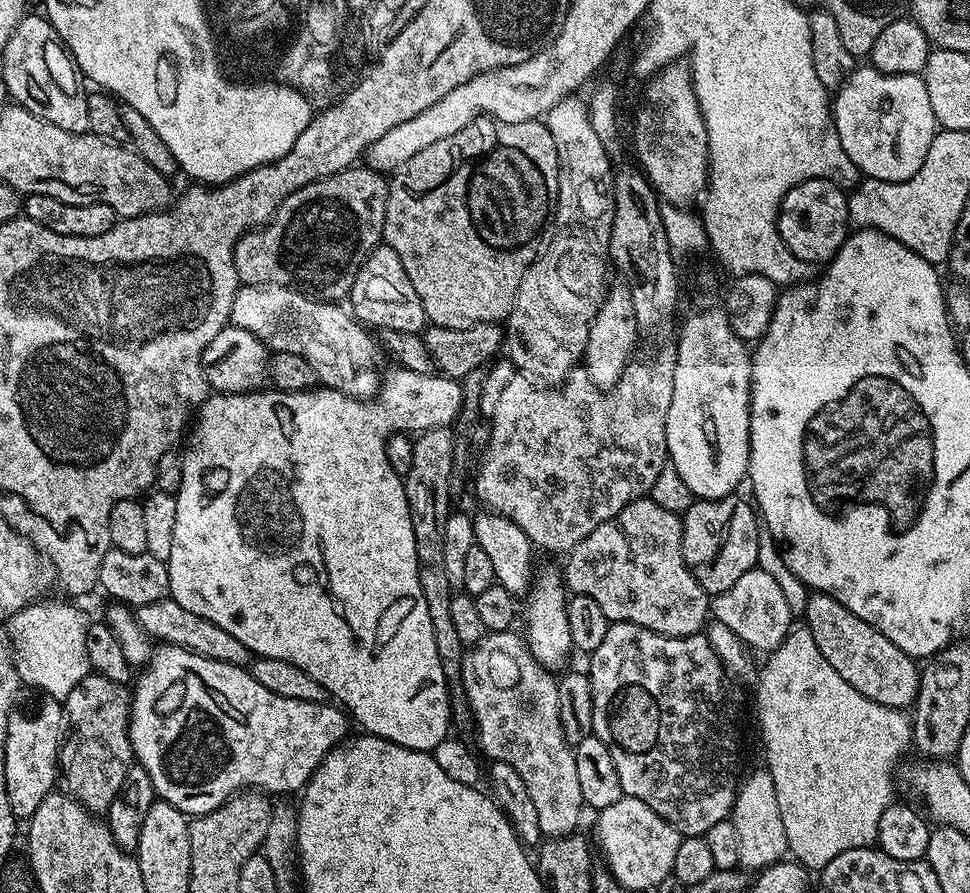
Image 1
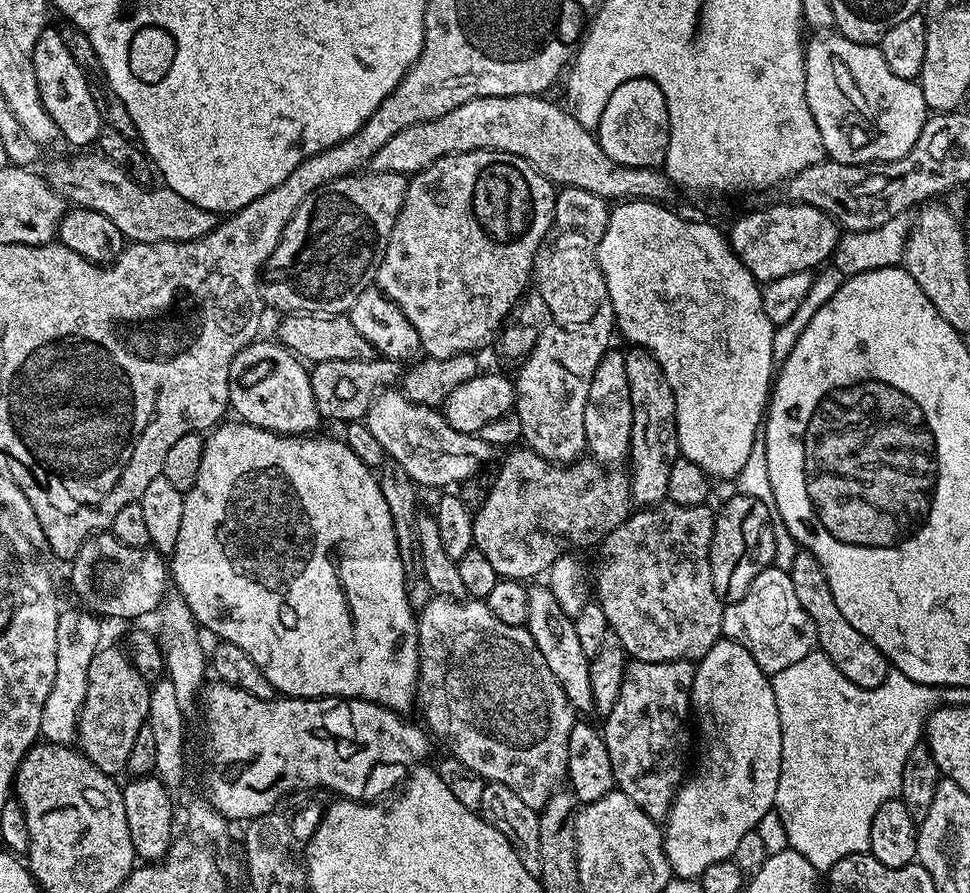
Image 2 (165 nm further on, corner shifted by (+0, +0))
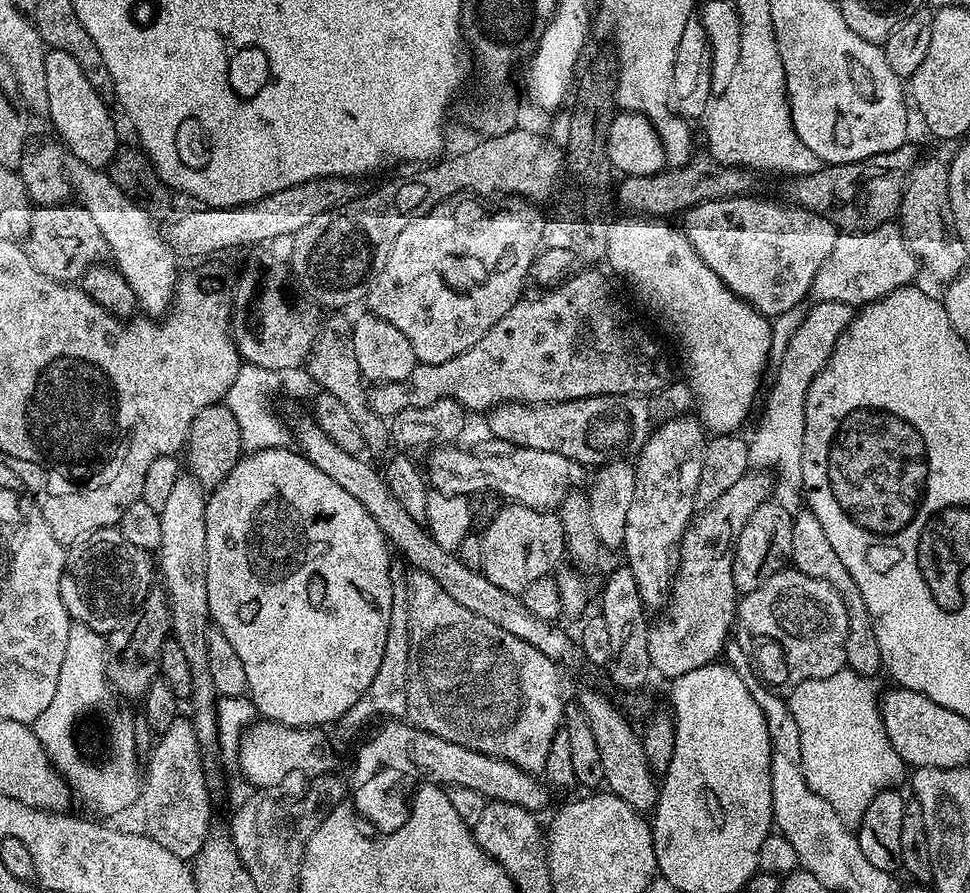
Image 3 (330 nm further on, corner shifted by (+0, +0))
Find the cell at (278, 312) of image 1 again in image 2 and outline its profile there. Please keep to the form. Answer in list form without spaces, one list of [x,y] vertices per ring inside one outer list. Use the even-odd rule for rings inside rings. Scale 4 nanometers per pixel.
[[[400,390],[381,392],[370,406],[366,423],[370,434],[382,445],[385,457],[398,462],[417,486],[444,488],[447,484],[460,484],[492,460],[493,445],[471,432],[454,430],[443,411],[415,404]]]

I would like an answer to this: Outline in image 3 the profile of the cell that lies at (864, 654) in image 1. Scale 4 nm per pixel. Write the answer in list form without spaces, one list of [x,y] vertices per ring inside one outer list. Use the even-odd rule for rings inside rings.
[[[801,510],[793,515],[792,529],[794,530],[794,538],[790,538],[791,567],[798,569],[802,574],[810,574],[810,578],[822,578],[830,581],[834,586],[834,590],[842,598],[842,606],[846,608],[846,622],[848,623],[848,629],[846,630],[847,667],[851,668],[859,676],[875,677],[875,672],[879,673],[882,668],[882,654],[878,650],[878,638],[874,638],[874,626],[870,614],[866,610],[866,602],[862,602],[862,594],[858,590],[858,586],[854,586],[854,578],[850,578],[850,570],[846,570],[846,566],[842,566],[842,558],[838,558],[838,554],[834,554],[834,546],[830,546],[829,540],[826,539],[826,533],[822,531],[818,518],[814,518],[812,512]]]

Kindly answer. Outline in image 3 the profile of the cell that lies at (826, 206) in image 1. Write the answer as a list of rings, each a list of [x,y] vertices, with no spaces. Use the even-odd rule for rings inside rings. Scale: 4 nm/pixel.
[[[751,195],[736,196],[733,200],[715,200],[702,202],[689,208],[683,217],[682,230],[696,253],[722,278],[739,300],[744,300],[751,308],[763,316],[775,318],[786,310],[801,307],[812,291],[814,274],[822,270],[822,262],[830,258],[836,249],[838,230],[825,216],[807,212],[804,208],[789,206],[787,203],[771,204],[768,200],[752,200]]]

